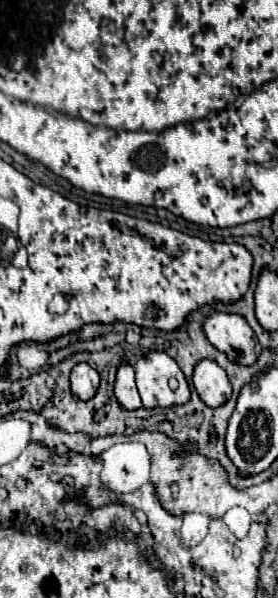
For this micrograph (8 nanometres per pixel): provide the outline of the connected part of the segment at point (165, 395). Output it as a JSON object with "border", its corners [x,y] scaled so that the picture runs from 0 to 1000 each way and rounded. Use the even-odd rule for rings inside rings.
{"border":[[[536,589],[529,595],[507,595],[493,602],[493,609],[486,609],[486,635],[493,635],[493,649],[500,649],[500,659],[507,659],[507,669],[514,669],[514,682],[529,682],[529,686],[651,679],[651,676],[673,676],[680,666],[687,666],[687,656],[680,656],[680,645],[673,645],[673,635],[665,635],[651,615],[594,589]],[[615,632],[629,632],[644,639],[637,652],[608,649],[608,635]]]}

